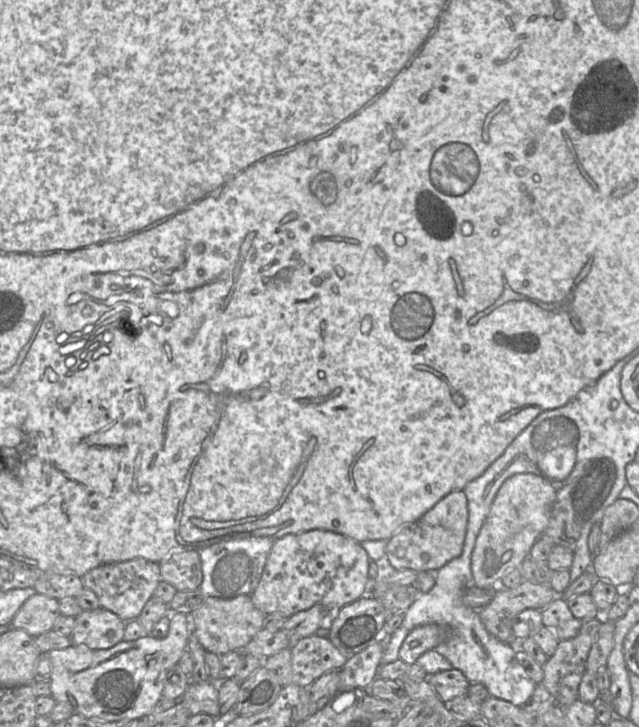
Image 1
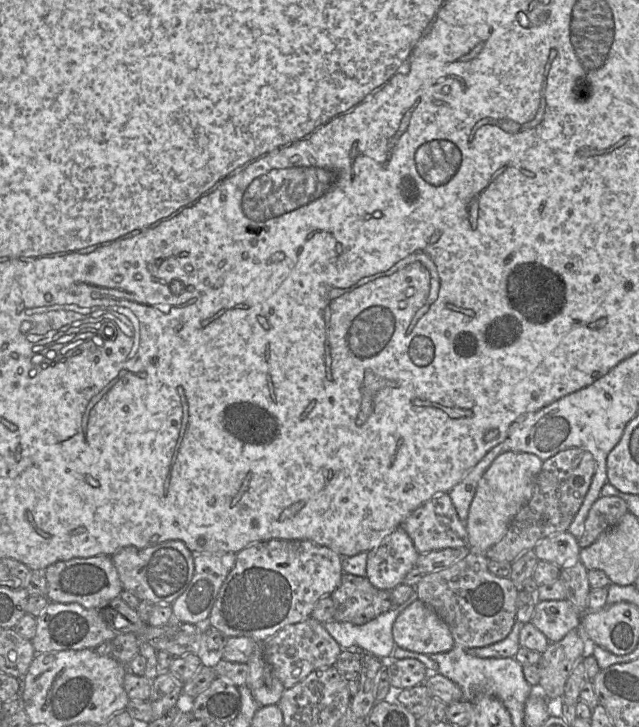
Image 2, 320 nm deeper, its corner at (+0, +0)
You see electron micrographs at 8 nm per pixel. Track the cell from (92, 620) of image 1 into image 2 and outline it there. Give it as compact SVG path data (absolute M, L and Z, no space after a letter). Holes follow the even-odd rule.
M50 602L36 617L36 633L31 643L36 653L65 650L95 649L103 642L111 642L117 632L101 619L99 609L86 609L77 603Z

